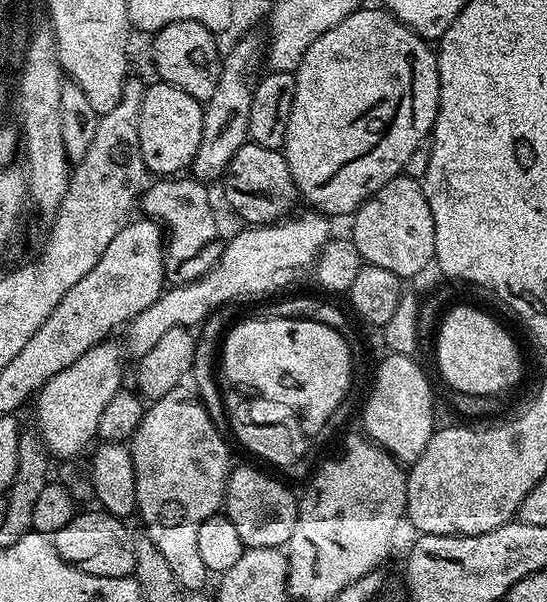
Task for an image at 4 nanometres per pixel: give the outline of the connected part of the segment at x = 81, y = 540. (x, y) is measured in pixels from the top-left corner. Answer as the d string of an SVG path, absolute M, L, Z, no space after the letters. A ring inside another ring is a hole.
M80 511L69 522L69 526L61 526L51 536L57 554L65 562L74 564L83 572L97 574L101 578L125 578L135 571L135 541L136 537L126 528L124 521L109 512Z

